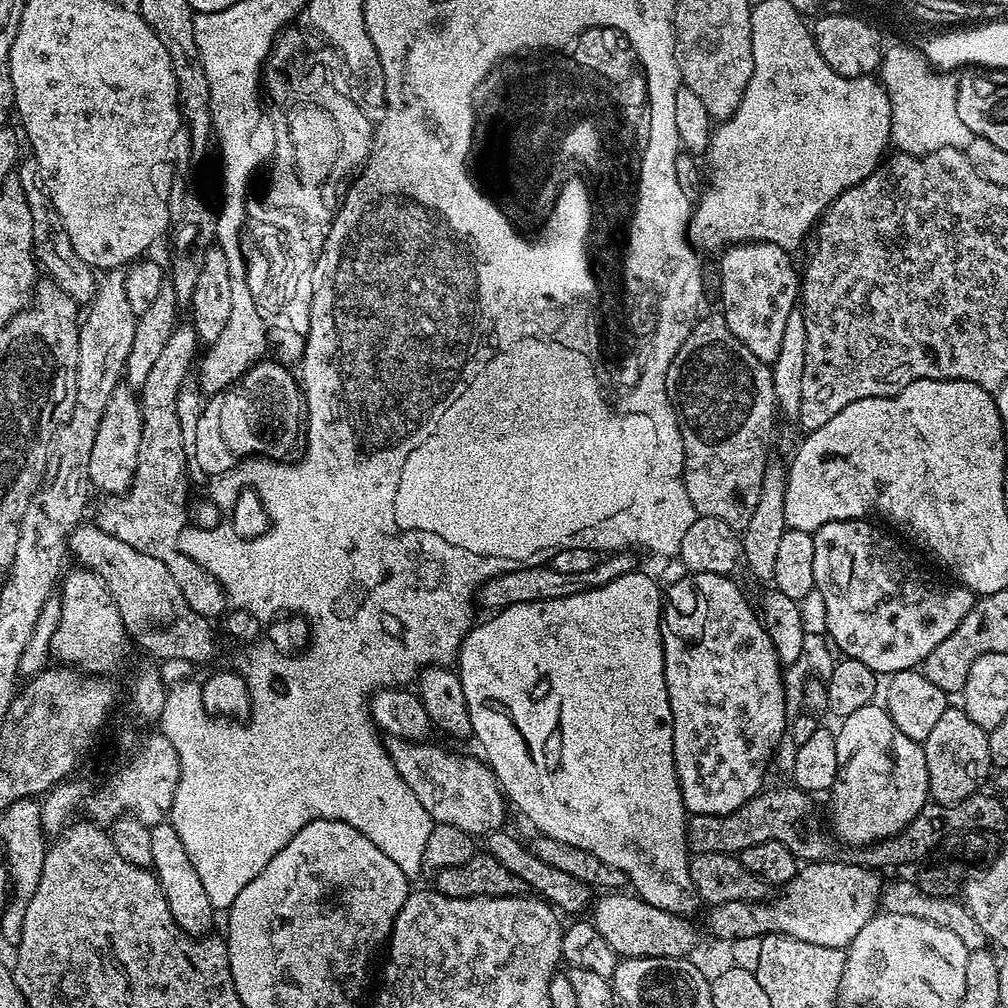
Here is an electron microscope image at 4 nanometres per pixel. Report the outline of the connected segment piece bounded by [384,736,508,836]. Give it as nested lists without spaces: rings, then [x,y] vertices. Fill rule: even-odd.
[[[388,736],[384,749],[388,751],[390,762],[394,762],[394,770],[398,770],[398,778],[410,786],[433,823],[450,823],[473,836],[487,836],[505,825],[508,802],[496,776],[483,759],[456,756],[435,747],[432,742],[403,740],[397,736]]]

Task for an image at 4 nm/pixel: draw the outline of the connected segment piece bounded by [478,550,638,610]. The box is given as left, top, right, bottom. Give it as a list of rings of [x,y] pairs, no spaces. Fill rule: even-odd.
[[[628,550],[605,555],[603,558],[597,559],[594,567],[586,570],[586,574],[565,574],[554,570],[550,566],[544,566],[544,568],[531,568],[531,566],[515,568],[509,572],[498,574],[481,584],[478,589],[478,604],[480,600],[482,607],[492,608],[488,610],[499,610],[522,602],[570,598],[570,594],[578,594],[591,588],[597,588],[622,574],[637,571],[638,564],[636,564],[636,560],[632,555],[633,553]]]

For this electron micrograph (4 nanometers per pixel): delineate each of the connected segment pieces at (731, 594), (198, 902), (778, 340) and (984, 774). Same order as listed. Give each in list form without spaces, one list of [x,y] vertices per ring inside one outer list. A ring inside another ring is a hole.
[[[688,572],[681,581],[674,582],[666,588],[662,596],[660,613],[660,641],[664,644],[664,677],[666,678],[666,694],[670,698],[670,714],[674,718],[674,766],[678,774],[678,786],[682,792],[685,812],[692,816],[698,814],[718,814],[725,816],[738,812],[740,807],[750,798],[754,798],[765,787],[764,775],[774,760],[776,747],[786,734],[790,724],[788,704],[784,701],[784,680],[780,677],[782,665],[774,650],[774,642],[770,642],[770,634],[766,634],[764,622],[757,611],[744,597],[744,592],[732,581],[731,575],[710,574],[709,572]]]
[[[171,822],[155,824],[150,828],[150,858],[151,871],[156,874],[166,906],[170,906],[170,914],[178,927],[188,936],[197,938],[211,933],[212,903],[202,887],[202,878],[198,878],[198,870],[194,870],[194,862],[190,862],[190,854],[186,854],[186,846],[182,846],[182,838],[178,838],[178,830],[174,830]]]
[[[754,242],[753,244],[733,244],[723,249],[720,260],[720,300],[724,303],[722,314],[726,318],[726,326],[730,326],[730,334],[754,354],[762,363],[771,365],[778,358],[778,349],[782,347],[782,333],[786,330],[786,320],[792,312],[797,311],[798,297],[802,292],[802,280],[798,268],[792,265],[789,249],[774,246],[770,242]]]
[[[950,706],[942,718],[938,718],[930,730],[930,738],[923,740],[926,754],[926,774],[928,775],[928,794],[937,804],[953,804],[962,802],[962,798],[970,798],[981,791],[984,784],[989,783],[993,775],[990,758],[989,729],[978,726],[978,722],[970,722],[963,707]]]

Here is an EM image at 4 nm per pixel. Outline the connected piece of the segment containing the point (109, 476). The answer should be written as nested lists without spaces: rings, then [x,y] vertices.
[[[121,382],[110,394],[102,422],[98,422],[98,435],[90,449],[90,482],[95,491],[108,496],[119,496],[128,491],[138,466],[138,450],[142,446],[144,413],[137,393],[127,383]]]

